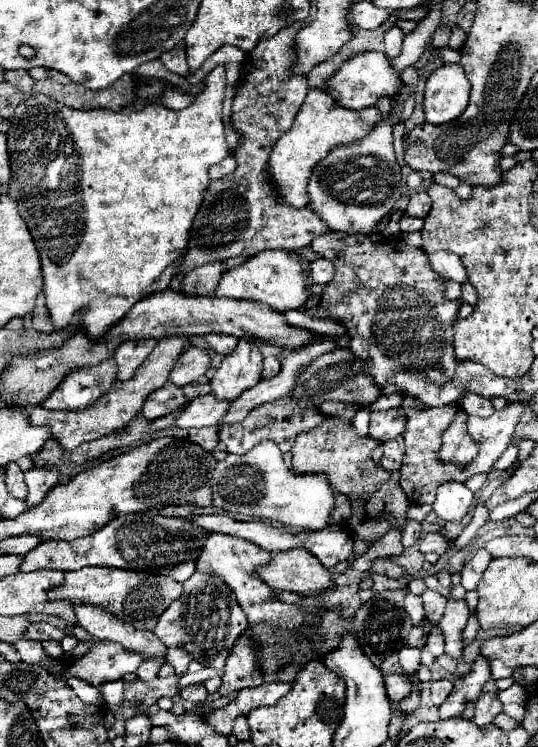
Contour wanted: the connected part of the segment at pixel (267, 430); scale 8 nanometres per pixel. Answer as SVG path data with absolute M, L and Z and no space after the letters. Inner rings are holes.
M290 396L278 398L274 402L266 402L262 406L256 406L242 422L232 424L232 426L222 426L220 428L220 440L226 444L228 452L232 454L246 454L250 448L254 448L258 442L262 440L272 440L282 452L288 452L294 444L294 438L300 432L308 432L310 428L316 428L318 424L322 424L326 416L318 410L302 410Z

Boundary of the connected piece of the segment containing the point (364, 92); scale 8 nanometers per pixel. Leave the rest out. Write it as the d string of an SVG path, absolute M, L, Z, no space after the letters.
M364 52L364 54L352 56L350 60L342 62L338 72L324 82L324 92L334 96L342 108L362 110L362 108L374 106L378 98L382 96L396 94L400 84L402 84L400 76L396 74L396 70L390 66L388 58L382 52Z

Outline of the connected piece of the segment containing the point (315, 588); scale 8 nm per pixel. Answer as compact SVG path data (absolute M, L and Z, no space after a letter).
M306 550L274 552L268 566L260 566L258 574L274 590L290 590L302 596L316 596L334 588L332 574L316 556Z

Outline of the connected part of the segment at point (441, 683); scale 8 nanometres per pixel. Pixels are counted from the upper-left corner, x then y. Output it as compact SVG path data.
M438 680L438 682L434 682L432 684L432 702L436 706L440 706L448 698L450 690L452 690L452 682L450 680Z

